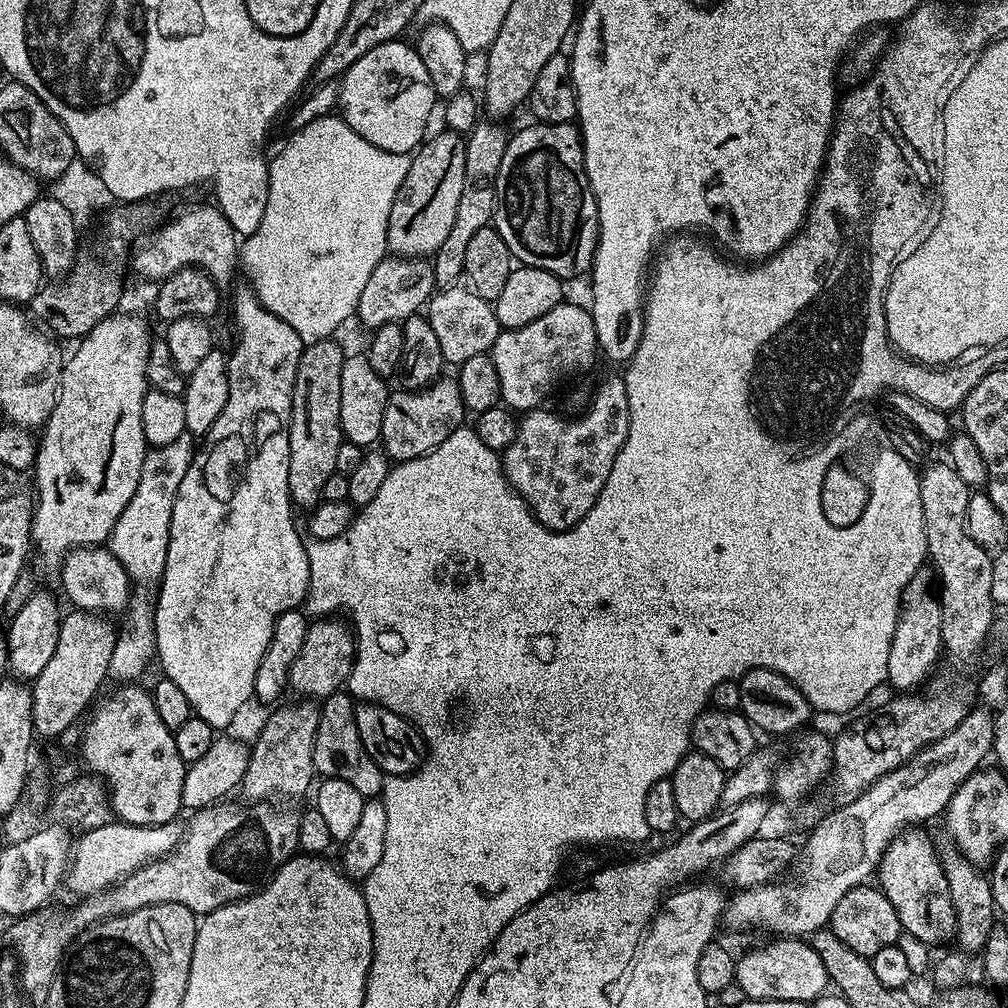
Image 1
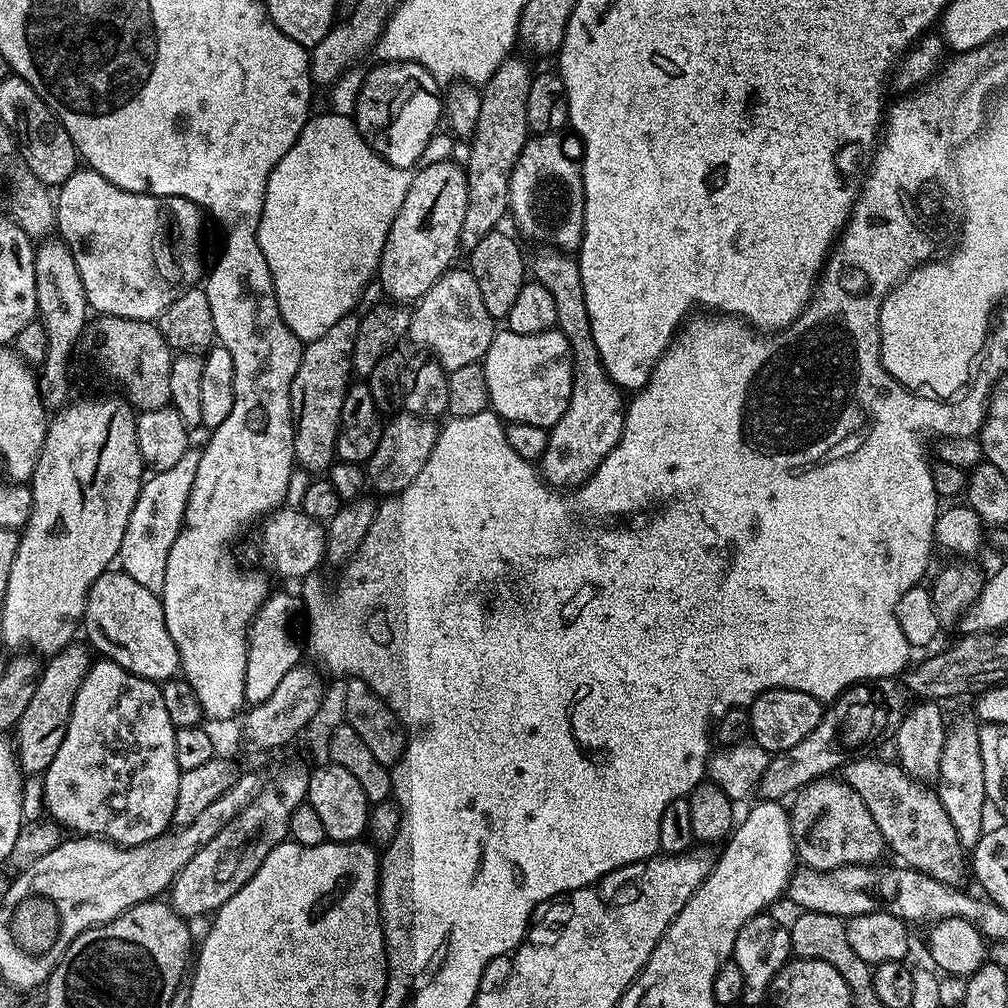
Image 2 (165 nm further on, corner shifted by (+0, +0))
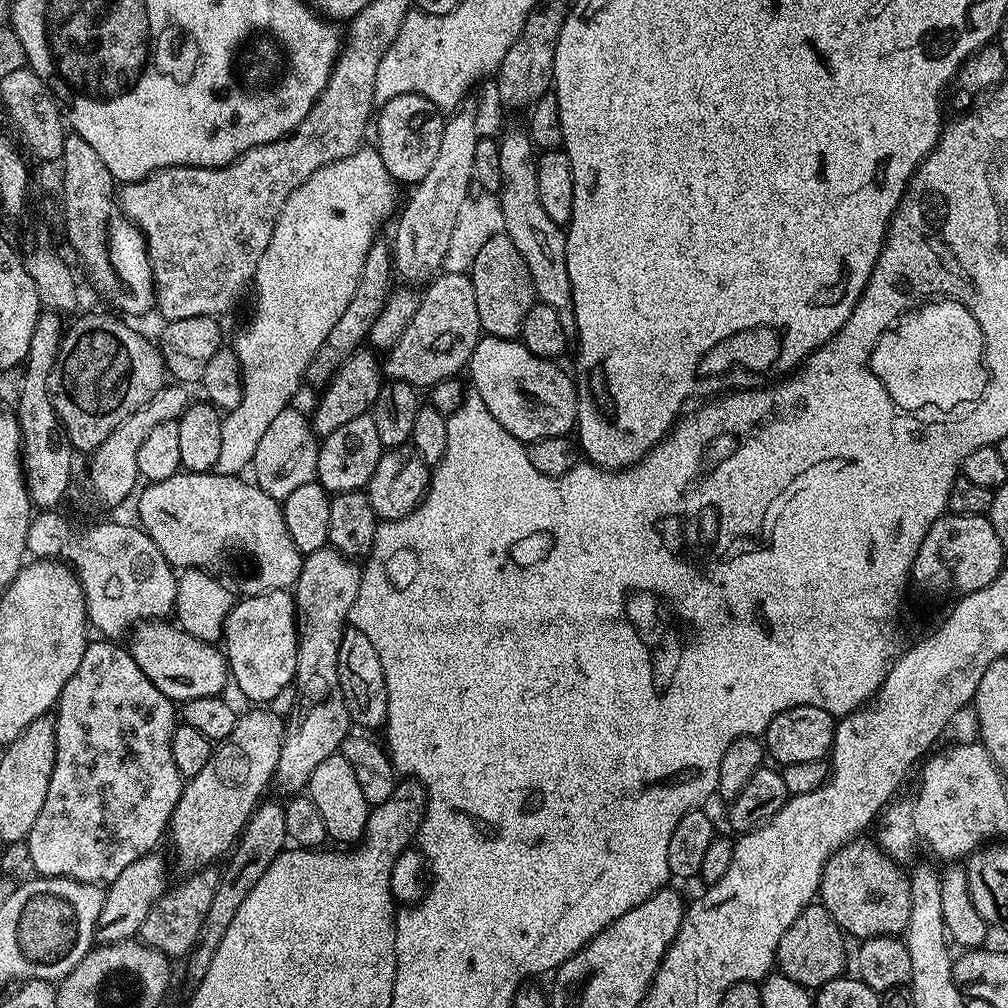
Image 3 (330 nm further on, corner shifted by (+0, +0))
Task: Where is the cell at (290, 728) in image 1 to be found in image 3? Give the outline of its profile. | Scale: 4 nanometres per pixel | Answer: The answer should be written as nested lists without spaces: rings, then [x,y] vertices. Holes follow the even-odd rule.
[[[212,866],[185,875],[184,881],[176,889],[173,887],[165,891],[164,896],[158,898],[158,902],[154,902],[150,914],[146,914],[146,922],[142,922],[138,933],[139,939],[152,948],[157,948],[166,957],[187,957],[196,945],[196,939],[202,930],[202,918],[206,918],[206,910],[210,910],[210,902],[214,899],[219,877],[219,871]]]

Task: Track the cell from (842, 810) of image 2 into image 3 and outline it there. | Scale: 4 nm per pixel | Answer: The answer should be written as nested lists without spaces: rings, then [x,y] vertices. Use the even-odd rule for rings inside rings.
[[[856,838],[826,862],[820,879],[819,903],[834,918],[840,931],[857,941],[875,936],[899,937],[910,918],[910,879],[900,877],[901,865],[871,839]]]

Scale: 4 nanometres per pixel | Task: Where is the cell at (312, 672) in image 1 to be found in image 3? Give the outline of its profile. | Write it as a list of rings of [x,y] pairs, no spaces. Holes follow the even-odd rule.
[[[260,706],[251,710],[245,716],[237,715],[234,730],[213,747],[210,762],[183,785],[170,825],[170,840],[172,836],[181,873],[199,872],[215,865],[215,860],[223,861],[248,825],[249,816],[261,803],[260,795],[273,783],[286,724],[276,712],[264,712],[268,710]]]

